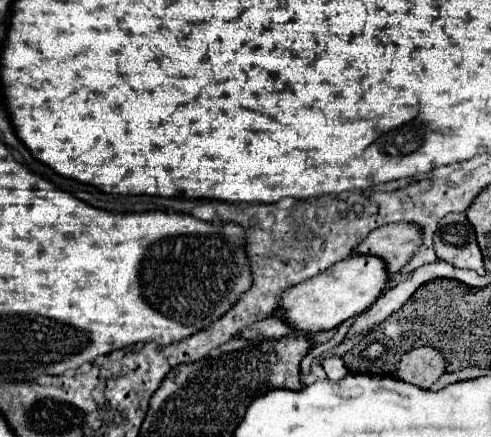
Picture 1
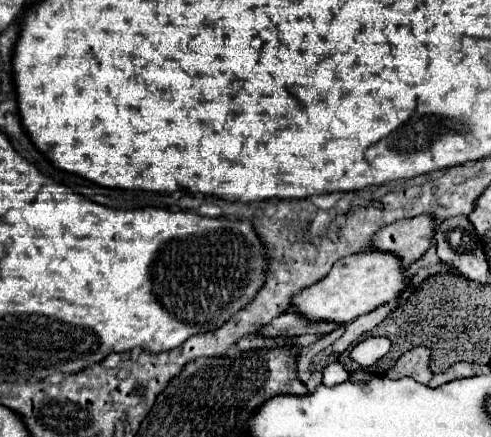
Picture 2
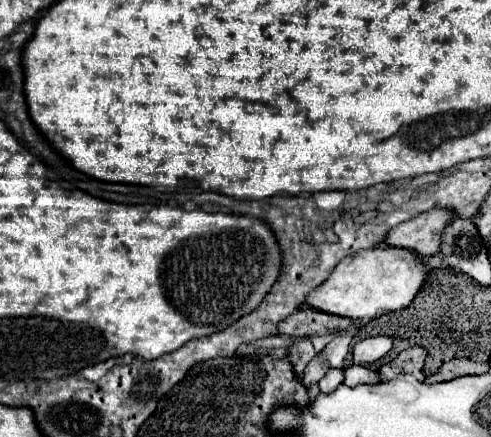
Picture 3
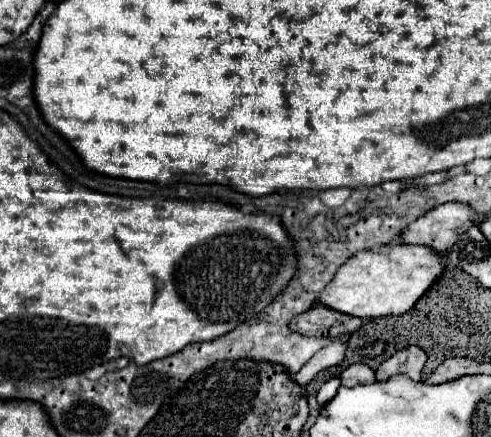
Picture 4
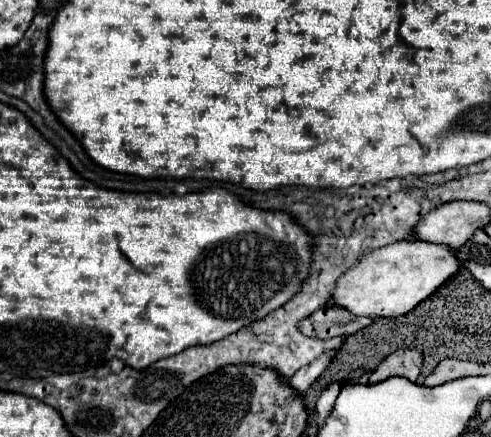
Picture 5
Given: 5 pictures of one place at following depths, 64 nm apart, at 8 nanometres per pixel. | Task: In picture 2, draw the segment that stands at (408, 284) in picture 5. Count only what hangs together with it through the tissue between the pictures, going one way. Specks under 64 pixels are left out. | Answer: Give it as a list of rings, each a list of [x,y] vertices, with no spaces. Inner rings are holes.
[[[366,250],[366,252],[352,254],[350,258],[338,260],[322,280],[292,296],[290,302],[294,310],[310,322],[330,320],[336,324],[348,324],[358,316],[382,306],[384,302],[398,298],[398,294],[406,288],[408,280],[410,276],[402,272],[396,256],[386,252]]]

